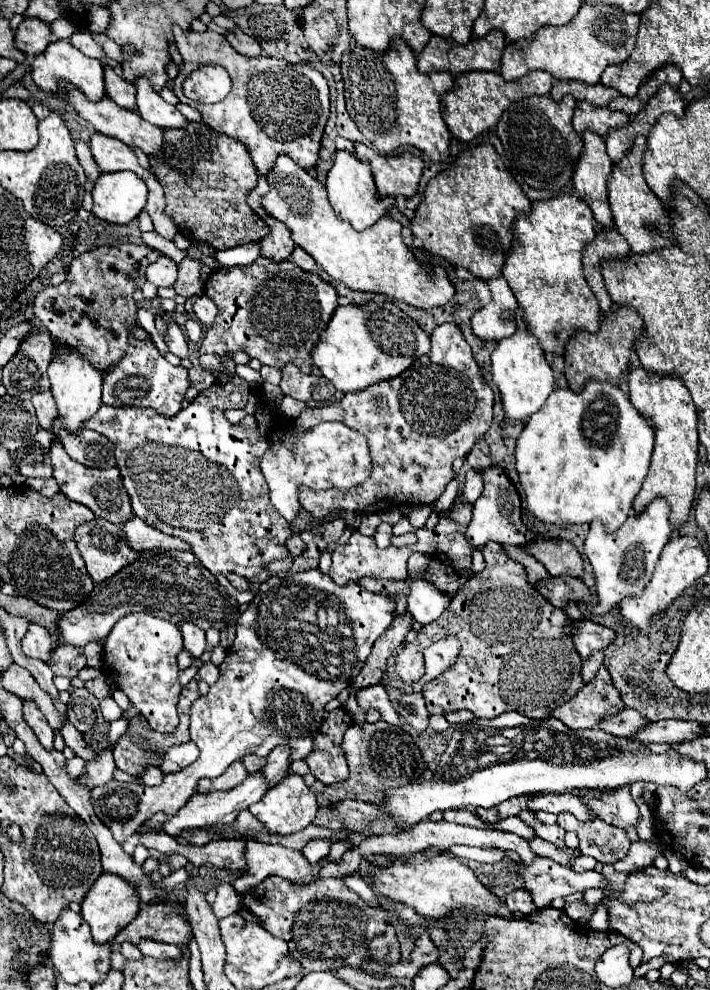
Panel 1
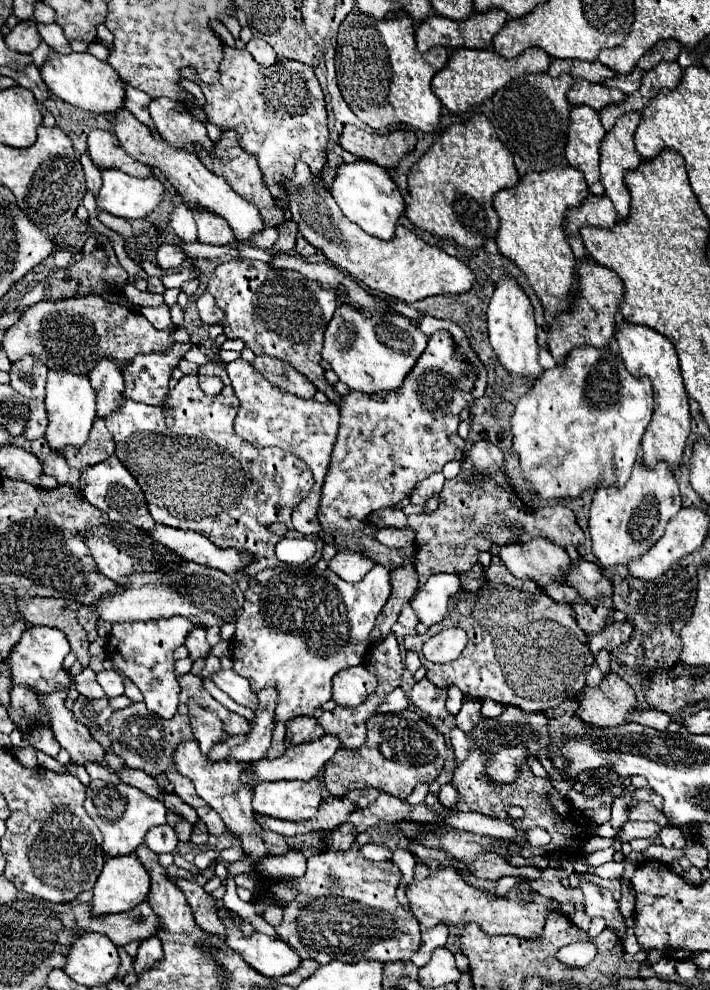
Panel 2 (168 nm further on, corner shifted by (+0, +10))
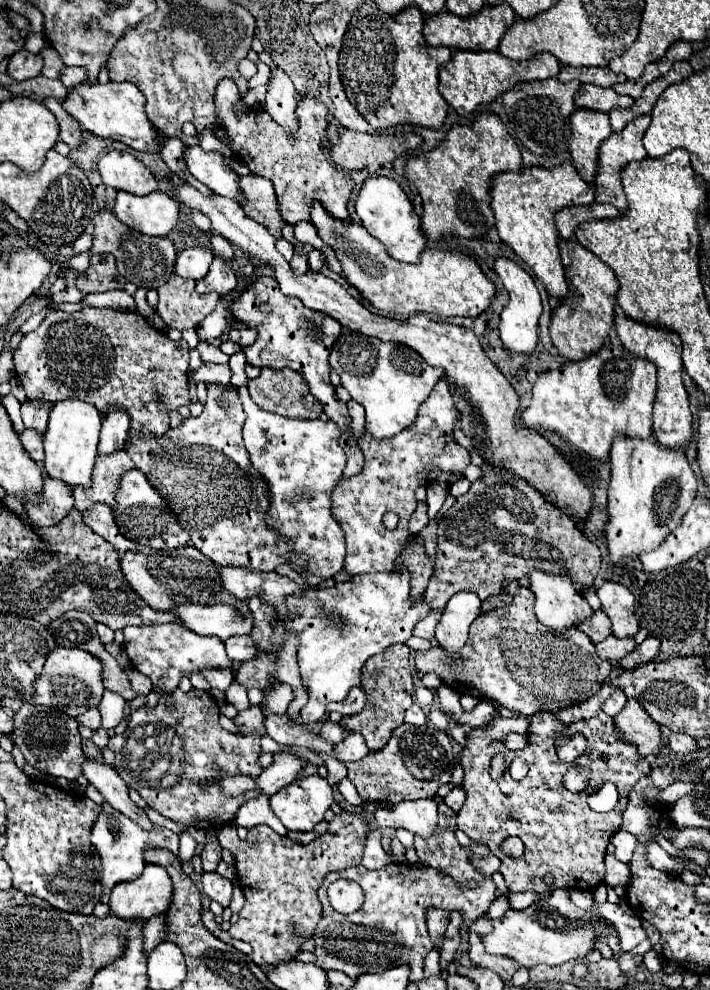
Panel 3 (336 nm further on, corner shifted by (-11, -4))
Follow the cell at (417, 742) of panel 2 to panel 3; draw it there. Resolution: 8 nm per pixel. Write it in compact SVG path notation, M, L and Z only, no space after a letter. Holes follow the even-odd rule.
M401 724L391 734L389 742L377 750L369 752L359 762L347 762L347 778L355 784L359 796L365 802L379 804L399 804L401 800L433 798L437 788L451 782L455 768L455 758L451 750L451 740L443 730L437 728L417 728L411 724Z

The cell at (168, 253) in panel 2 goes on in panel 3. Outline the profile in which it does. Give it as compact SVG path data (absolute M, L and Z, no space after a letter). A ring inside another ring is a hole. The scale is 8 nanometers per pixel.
M185 248L177 256L175 274L191 280L199 280L207 274L209 266L213 262L213 252L209 248Z

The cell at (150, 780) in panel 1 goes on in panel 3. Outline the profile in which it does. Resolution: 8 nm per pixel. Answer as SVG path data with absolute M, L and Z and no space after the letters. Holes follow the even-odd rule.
M347 810L335 816L327 832L307 846L293 842L289 836L279 836L265 824L250 828L244 840L237 836L233 823L217 828L219 844L235 858L239 884L245 894L245 906L239 910L239 920L231 926L229 934L253 946L251 958L257 966L269 970L279 962L295 960L303 942L315 934L315 926L323 914L317 888L329 872L361 864L369 830L371 826L359 814Z

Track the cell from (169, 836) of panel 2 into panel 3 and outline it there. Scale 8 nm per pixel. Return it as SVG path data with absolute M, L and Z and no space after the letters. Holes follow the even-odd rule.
M183 832L183 834L181 834L179 860L181 860L181 862L183 862L183 860L191 860L191 858L193 858L193 854L195 854L195 850L197 850L197 842L195 842L195 838L193 838L191 834Z

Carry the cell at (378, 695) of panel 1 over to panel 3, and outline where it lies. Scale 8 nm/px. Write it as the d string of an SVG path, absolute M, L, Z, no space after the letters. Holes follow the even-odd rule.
M357 686L348 693L343 702L331 702L331 706L327 706L327 708L347 716L347 714L357 714L359 710L363 710L363 706L365 706L365 692Z

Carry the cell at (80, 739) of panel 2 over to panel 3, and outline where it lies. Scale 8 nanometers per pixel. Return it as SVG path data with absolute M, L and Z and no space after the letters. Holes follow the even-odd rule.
M87 758L87 762L83 764L83 774L103 794L105 802L111 808L125 814L133 822L139 822L139 826L143 826L143 830L153 828L147 814L141 808L137 808L135 802L129 798L129 790L125 786L125 782L117 776L117 772L111 766L105 766L105 764L99 764L99 762Z

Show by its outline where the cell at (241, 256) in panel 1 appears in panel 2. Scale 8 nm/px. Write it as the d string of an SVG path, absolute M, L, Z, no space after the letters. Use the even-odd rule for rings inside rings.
M264 228L264 230L256 232L252 236L252 240L248 240L248 244L250 246L256 246L256 248L262 248L262 250L270 250L272 244L276 242L276 238L278 238L276 228Z

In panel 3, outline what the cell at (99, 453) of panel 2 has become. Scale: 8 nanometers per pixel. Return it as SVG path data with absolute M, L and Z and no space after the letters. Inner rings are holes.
M123 450L109 456L99 456L93 470L93 486L87 490L73 488L75 508L81 512L87 512L91 504L97 504L97 502L103 502L109 508L115 508L115 494L119 490L119 478L127 470L133 470L133 468L135 464Z

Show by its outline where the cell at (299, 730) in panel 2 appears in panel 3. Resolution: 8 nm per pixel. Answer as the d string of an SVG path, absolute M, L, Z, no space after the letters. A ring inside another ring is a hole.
M325 720L325 724L321 726L321 732L319 732L319 734L321 734L325 740L333 742L333 744L341 742L341 740L347 736L347 732L341 728L341 724L331 722L331 720Z

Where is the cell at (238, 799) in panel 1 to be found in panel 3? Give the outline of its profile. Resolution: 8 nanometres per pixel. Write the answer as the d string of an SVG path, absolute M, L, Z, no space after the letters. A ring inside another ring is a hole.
M351 732L343 742L339 742L335 746L335 754L337 754L337 760L341 762L351 762L351 760L361 760L369 754L369 748L365 744L365 738L361 734L355 734Z

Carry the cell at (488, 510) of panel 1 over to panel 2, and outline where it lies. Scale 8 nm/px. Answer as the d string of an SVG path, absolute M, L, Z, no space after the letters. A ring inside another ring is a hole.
M542 536L532 538L528 544L504 544L498 552L512 576L530 578L538 586L550 580L564 580L564 572L570 564L566 550Z

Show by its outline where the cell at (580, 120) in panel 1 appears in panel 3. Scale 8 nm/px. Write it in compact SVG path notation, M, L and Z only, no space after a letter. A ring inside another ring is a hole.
M583 84L575 94L575 106L609 112L613 108L627 108L631 106L633 98L617 94L613 88L601 88L595 84Z

